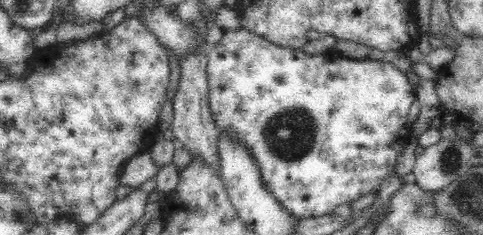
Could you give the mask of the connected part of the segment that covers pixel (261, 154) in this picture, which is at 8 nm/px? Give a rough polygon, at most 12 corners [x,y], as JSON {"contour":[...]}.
{"contour":[[244,28],[208,106],[296,219],[396,169],[417,95],[388,59]]}

